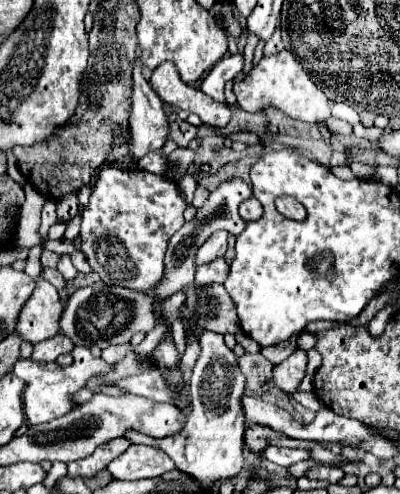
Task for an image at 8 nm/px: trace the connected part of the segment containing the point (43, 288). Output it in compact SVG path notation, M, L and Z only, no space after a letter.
M39 273L35 283L37 287L33 295L25 301L15 325L15 333L23 341L29 341L33 345L59 333L59 313L63 311L57 289L41 279Z

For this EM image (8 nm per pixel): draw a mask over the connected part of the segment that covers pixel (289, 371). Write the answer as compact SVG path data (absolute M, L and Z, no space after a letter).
M295 349L283 363L275 365L273 381L279 389L293 395L297 393L297 385L305 377L305 369L307 369L307 353L303 349Z

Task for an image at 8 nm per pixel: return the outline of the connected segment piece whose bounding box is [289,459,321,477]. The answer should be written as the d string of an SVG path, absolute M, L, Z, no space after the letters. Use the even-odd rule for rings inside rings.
M307 459L307 461L301 461L301 463L291 465L291 467L289 467L289 471L291 471L291 475L293 475L293 477L301 477L301 475L305 475L305 471L307 471L307 469L311 469L313 465L321 465L321 461Z

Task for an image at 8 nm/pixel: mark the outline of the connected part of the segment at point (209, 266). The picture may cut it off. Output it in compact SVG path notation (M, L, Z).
M223 257L205 263L201 267L197 267L197 275L195 275L195 285L207 285L207 283L223 283L227 279L229 273L229 265Z

